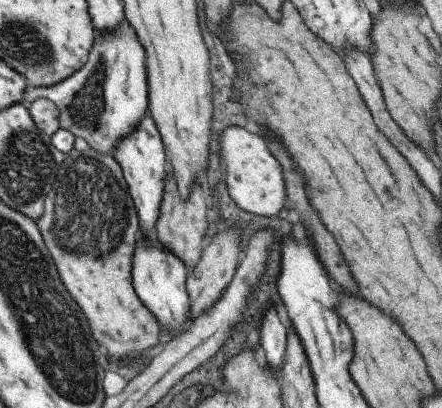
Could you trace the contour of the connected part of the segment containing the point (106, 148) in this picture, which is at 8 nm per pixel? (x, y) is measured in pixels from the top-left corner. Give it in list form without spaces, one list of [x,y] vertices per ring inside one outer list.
[[[129,25],[117,29],[115,35],[95,35],[88,61],[68,79],[52,87],[31,86],[28,83],[23,101],[29,107],[33,98],[49,99],[59,111],[60,128],[68,130],[75,138],[85,139],[91,150],[105,155],[112,155],[117,143],[131,135],[141,117],[148,113],[145,51]]]

